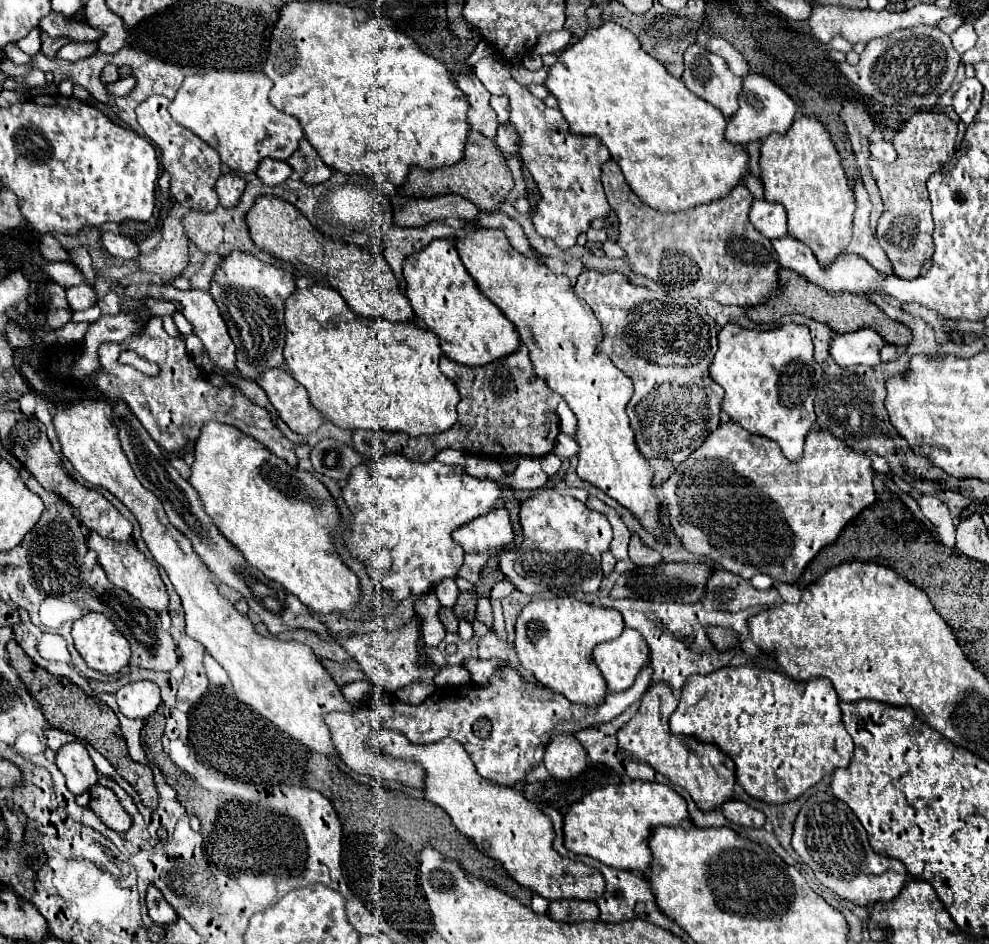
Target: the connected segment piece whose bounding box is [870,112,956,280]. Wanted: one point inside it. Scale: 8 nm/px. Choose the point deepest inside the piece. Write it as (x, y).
(926, 141)

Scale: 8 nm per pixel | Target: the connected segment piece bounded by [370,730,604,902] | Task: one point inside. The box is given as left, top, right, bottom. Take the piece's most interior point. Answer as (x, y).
(503, 824)

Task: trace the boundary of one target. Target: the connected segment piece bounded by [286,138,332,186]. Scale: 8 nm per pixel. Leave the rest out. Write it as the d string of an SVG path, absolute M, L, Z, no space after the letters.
M302 138L298 150L286 160L290 168L300 176L304 184L320 184L332 176L332 170L320 160L318 152L312 148L312 144Z

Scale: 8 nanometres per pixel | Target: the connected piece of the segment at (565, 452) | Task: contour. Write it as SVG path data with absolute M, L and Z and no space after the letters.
M558 434L558 440L556 440L556 448L554 448L554 454L558 458L572 458L578 454L578 444L572 436L566 436L566 434Z

